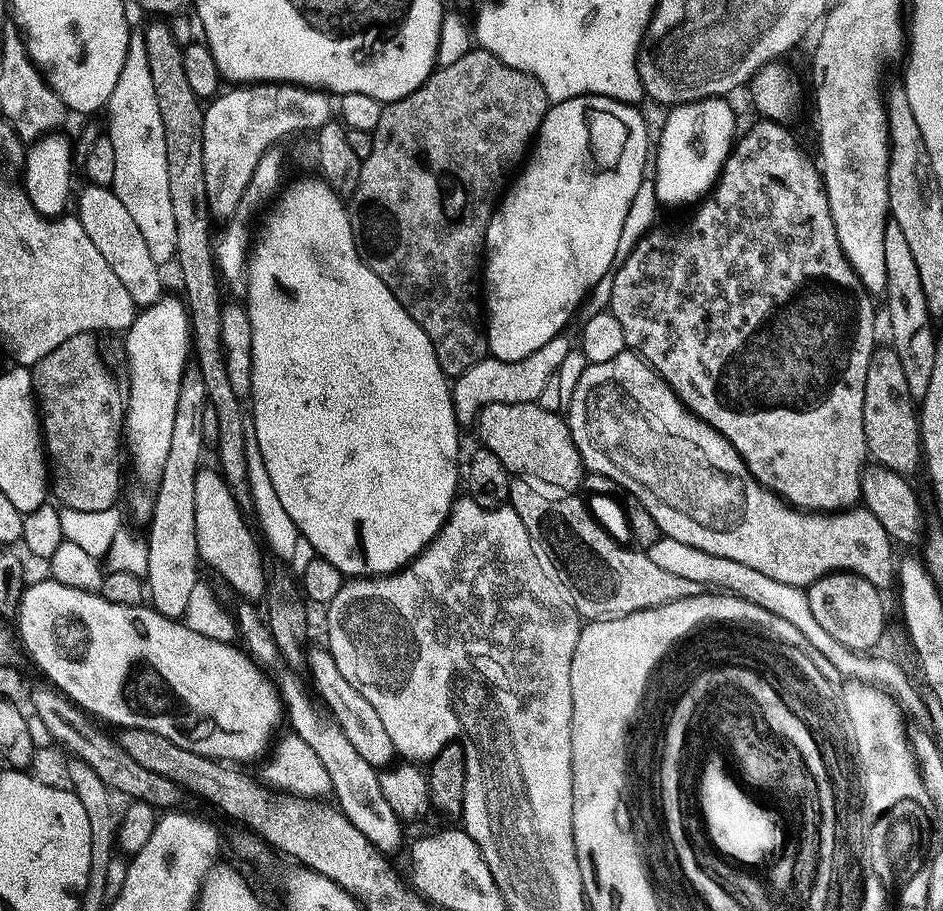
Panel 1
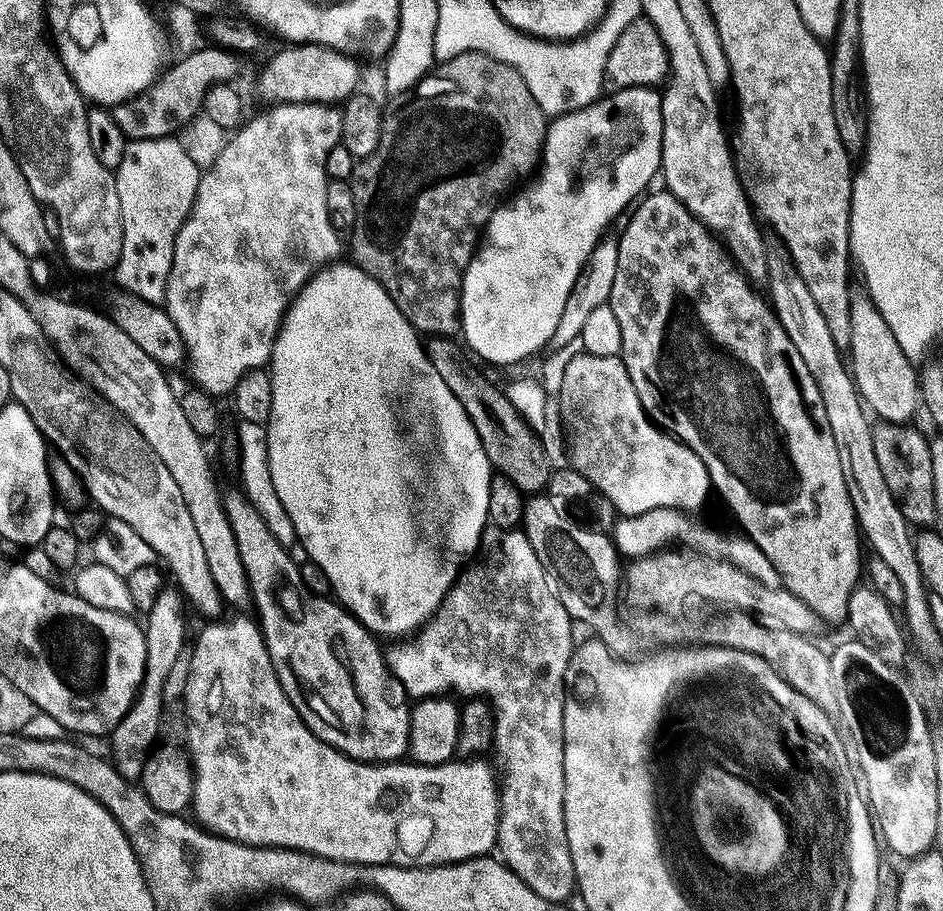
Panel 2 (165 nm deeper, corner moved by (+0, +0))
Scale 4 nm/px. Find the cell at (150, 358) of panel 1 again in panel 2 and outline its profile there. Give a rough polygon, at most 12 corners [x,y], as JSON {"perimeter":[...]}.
{"perimeter":[[278,104],[203,173],[166,311],[213,398],[337,263],[344,113]]}

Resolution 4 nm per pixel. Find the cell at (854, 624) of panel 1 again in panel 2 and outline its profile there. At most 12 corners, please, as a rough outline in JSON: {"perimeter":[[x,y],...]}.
{"perimeter":[[672,192],[610,306],[783,587],[843,625],[860,520],[819,384]]}

